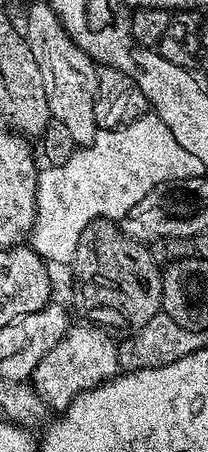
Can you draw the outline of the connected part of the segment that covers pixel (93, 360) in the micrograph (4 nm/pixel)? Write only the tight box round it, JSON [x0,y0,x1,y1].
[30,323,117,410]

